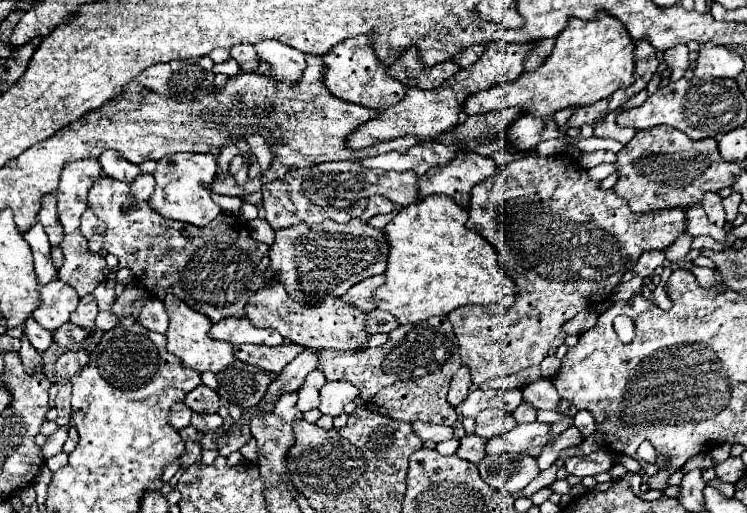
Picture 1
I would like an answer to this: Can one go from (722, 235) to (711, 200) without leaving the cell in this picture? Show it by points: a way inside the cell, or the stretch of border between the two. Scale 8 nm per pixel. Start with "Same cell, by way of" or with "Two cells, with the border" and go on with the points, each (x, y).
Two cells, with the border (700, 203), (700, 206), (702, 206), (702, 208), (704, 209), (704, 212), (707, 214), (707, 217), (714, 224), (717, 224), (721, 227), (727, 225)

